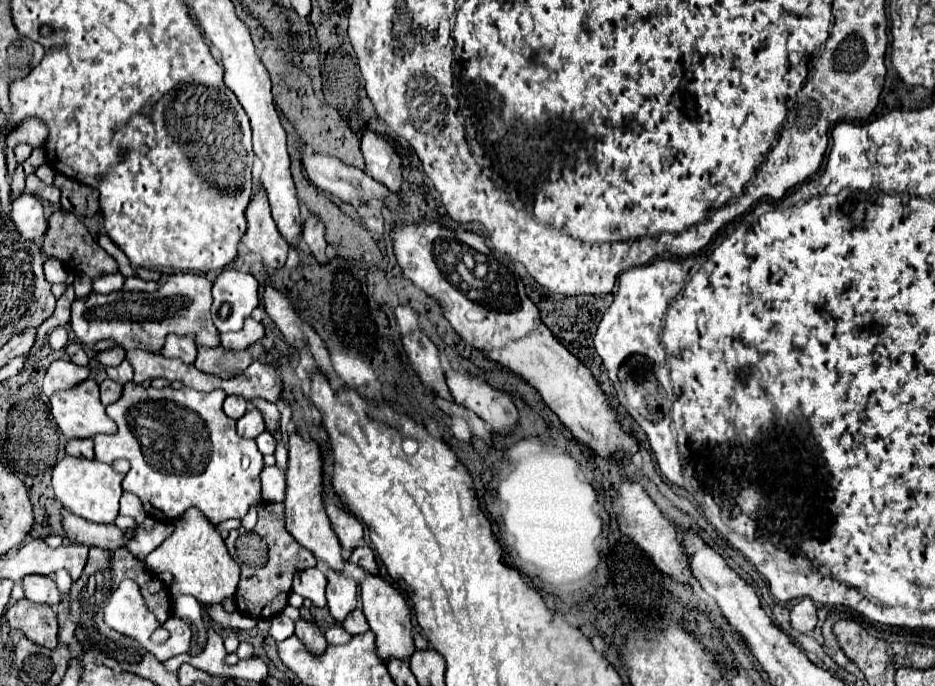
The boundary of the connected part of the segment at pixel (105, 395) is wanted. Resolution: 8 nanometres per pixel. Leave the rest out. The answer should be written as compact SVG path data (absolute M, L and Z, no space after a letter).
M105 379L105 381L101 383L101 403L103 403L103 405L115 403L115 401L121 397L121 389L123 389L121 383L115 383L115 381L111 381L111 379Z

